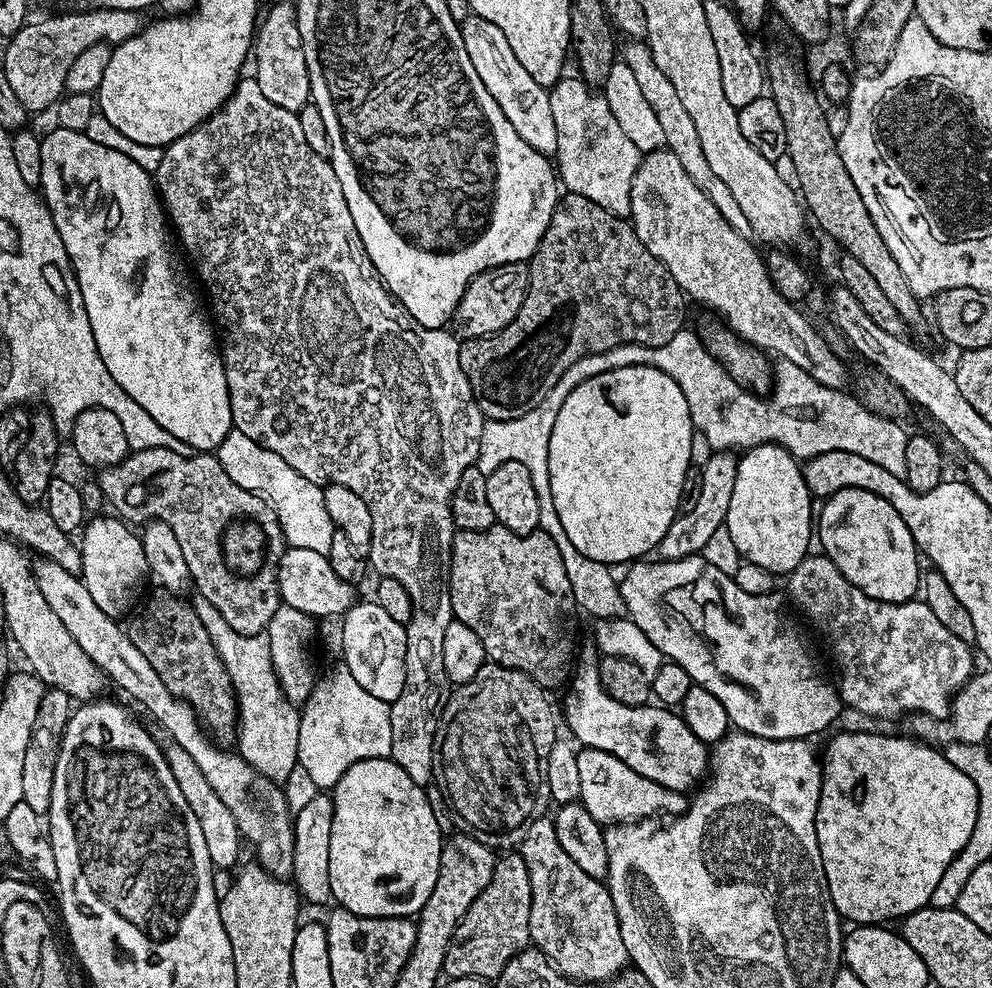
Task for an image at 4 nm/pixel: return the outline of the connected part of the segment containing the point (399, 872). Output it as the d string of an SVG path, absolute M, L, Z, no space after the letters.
M390 758L354 762L330 792L334 822L330 825L330 890L339 907L359 916L412 918L422 910L434 882L442 854L442 833L430 810L428 793Z

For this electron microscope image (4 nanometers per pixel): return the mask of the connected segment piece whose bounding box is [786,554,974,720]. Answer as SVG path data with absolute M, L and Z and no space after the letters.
M809 554L793 572L787 573L786 580L790 600L792 595L793 602L824 635L824 640L832 651L832 660L836 663L837 674L840 675L840 702L845 709L853 708L864 716L881 716L884 720L891 716L900 716L903 712L947 717L952 706L952 697L974 674L973 649L967 641L954 638L954 634L950 634L950 630L946 630L946 626L938 622L934 610L930 610L923 599L913 598L895 604L870 598L862 594L858 586L851 584L842 574L842 570L834 566L831 558L823 554Z

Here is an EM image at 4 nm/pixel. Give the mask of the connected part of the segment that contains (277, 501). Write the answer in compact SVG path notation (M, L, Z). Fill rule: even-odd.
M236 429L229 431L226 438L220 441L216 457L226 474L238 486L264 496L272 504L287 547L315 550L317 554L327 556L337 531L330 514L326 514L324 488L321 485L310 482L310 478L302 478L302 474L298 474L290 462L278 458L278 454L266 450Z

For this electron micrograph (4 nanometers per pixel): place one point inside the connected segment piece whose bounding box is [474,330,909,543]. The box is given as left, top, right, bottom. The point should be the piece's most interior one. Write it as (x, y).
(807, 419)

